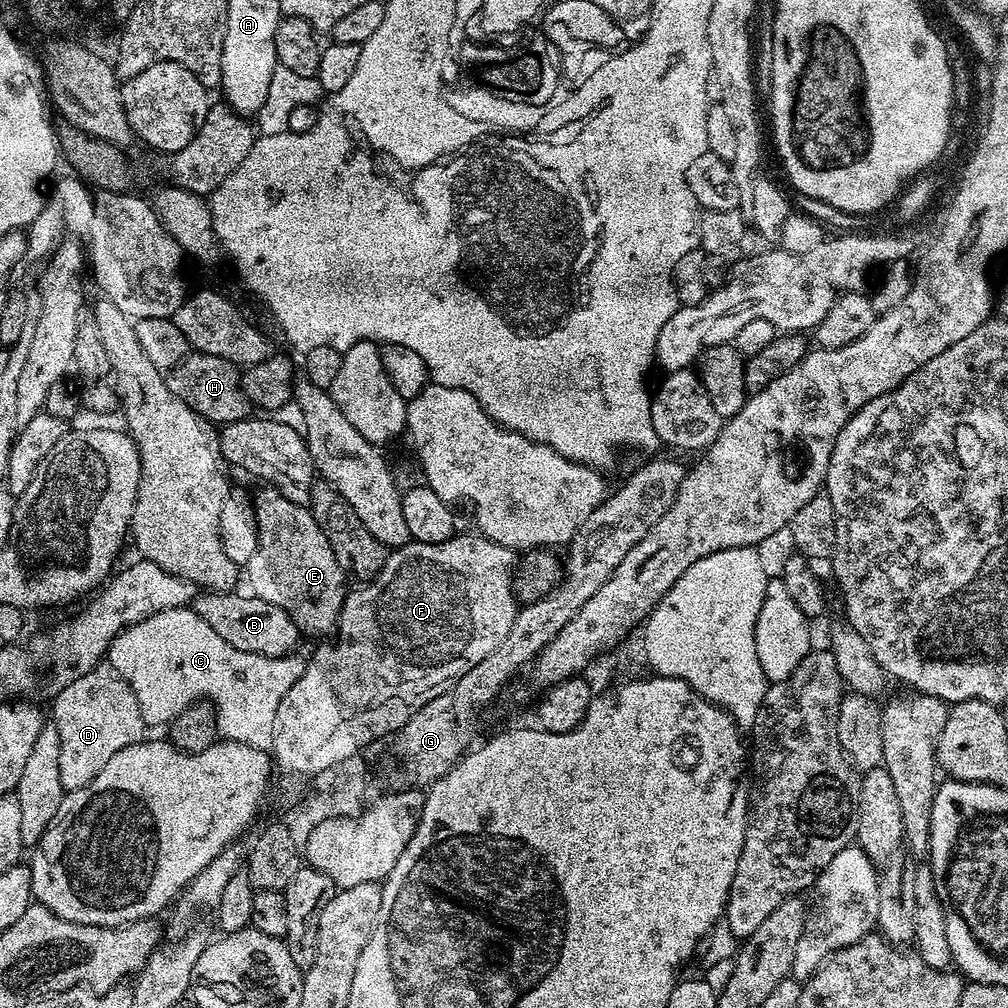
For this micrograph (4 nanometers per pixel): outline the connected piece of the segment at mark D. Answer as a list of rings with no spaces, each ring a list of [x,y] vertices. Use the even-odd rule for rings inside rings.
[[[107,662],[95,664],[86,674],[74,678],[66,687],[55,693],[56,701],[52,704],[51,723],[58,730],[58,742],[62,742],[62,750],[58,750],[58,774],[62,777],[62,786],[65,790],[85,788],[93,778],[118,754],[118,750],[126,750],[126,746],[137,744],[145,739],[146,725],[142,718],[142,710],[138,706],[138,698],[134,698],[134,690]]]

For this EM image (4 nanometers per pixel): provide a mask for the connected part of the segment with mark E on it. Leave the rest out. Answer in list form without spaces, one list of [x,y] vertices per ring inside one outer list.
[[[271,486],[261,487],[261,492],[258,491],[254,496],[256,506],[256,533],[258,534],[258,550],[254,550],[254,558],[250,558],[250,562],[246,565],[246,580],[248,576],[248,584],[251,595],[264,599],[268,603],[272,603],[276,607],[280,607],[293,619],[297,624],[301,633],[309,632],[312,636],[324,636],[328,631],[337,627],[340,611],[344,605],[346,595],[346,587],[344,588],[344,580],[346,581],[346,573],[342,570],[342,566],[338,566],[338,558],[334,558],[334,550],[330,550],[330,542],[326,542],[326,534],[322,534],[322,530],[318,526],[318,522],[314,522],[311,512],[302,504],[290,502],[289,498],[284,498],[276,488]]]

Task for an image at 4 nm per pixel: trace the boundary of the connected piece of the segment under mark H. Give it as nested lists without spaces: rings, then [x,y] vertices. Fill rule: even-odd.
[[[192,350],[186,359],[167,369],[166,379],[170,390],[178,398],[182,398],[186,406],[190,406],[213,424],[223,426],[249,419],[250,403],[243,392],[241,373],[241,369],[226,358],[214,358],[214,354]]]

